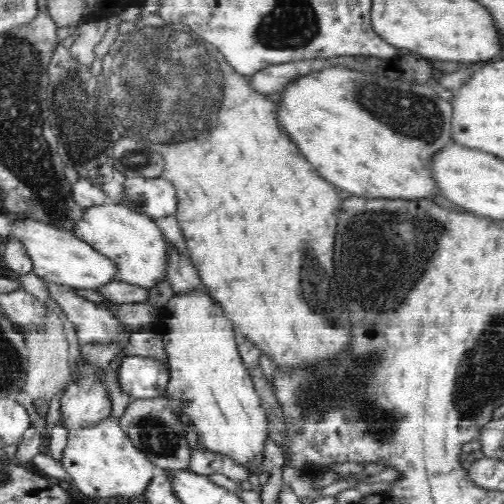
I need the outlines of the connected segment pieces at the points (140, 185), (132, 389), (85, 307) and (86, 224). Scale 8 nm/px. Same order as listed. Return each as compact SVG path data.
M127 176L126 195L156 219L175 213L178 204L175 188L163 177Z
M127 356L119 372L124 390L133 398L158 396L167 390L171 374L166 361L156 356Z
M44 280L48 289L49 301L57 304L68 320L75 324L77 336L81 342L116 342L124 335L118 329L115 316L104 306L94 304L85 296L78 294L74 286L48 282Z
M114 202L88 205L71 221L77 238L90 242L98 251L120 264L119 280L151 288L164 274L165 238L160 228L147 216Z

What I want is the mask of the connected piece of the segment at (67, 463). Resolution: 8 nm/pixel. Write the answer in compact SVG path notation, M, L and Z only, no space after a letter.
M113 413L100 418L100 420L83 421L75 428L68 429L66 448L64 448L61 463L71 476L69 486L75 492L77 499L88 497L91 499L94 497L122 497L126 500L138 497L143 499L142 492L155 471L155 466L147 459L145 453L134 445L129 433L122 428L120 417L114 416Z

